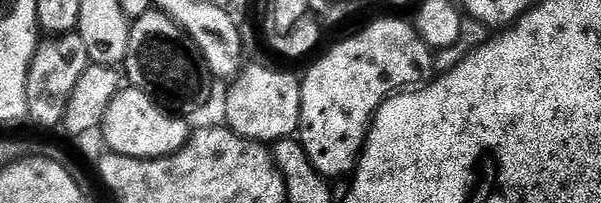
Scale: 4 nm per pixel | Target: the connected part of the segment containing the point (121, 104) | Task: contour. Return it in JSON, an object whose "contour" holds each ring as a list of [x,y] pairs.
{"contour":[[[126,86],[112,98],[112,106],[108,106],[108,112],[104,114],[100,136],[106,139],[105,147],[116,154],[137,160],[158,160],[180,151],[192,135],[192,128],[178,116],[181,115],[171,114],[139,88]]]}

